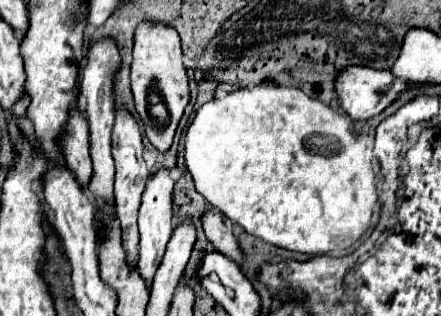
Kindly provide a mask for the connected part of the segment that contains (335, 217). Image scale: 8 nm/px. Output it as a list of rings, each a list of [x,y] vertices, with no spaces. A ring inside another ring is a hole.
[[[266,85],[246,87],[246,89],[238,89],[234,93],[228,93],[226,97],[216,97],[212,101],[204,103],[198,109],[194,121],[190,123],[190,127],[186,131],[186,167],[194,177],[196,191],[212,207],[220,209],[222,215],[226,215],[230,221],[238,223],[246,233],[260,237],[262,241],[266,241],[270,245],[276,245],[276,247],[282,247],[288,251],[308,253],[308,255],[324,255],[334,249],[348,249],[352,243],[356,243],[364,235],[364,231],[370,229],[374,205],[378,201],[374,155],[370,149],[366,149],[366,147],[362,149],[362,145],[358,145],[358,137],[354,133],[352,119],[346,113],[320,103],[318,99],[310,99],[306,93],[302,93],[300,89],[294,89],[294,87],[280,87],[280,85],[276,85],[276,87],[266,87]]]

